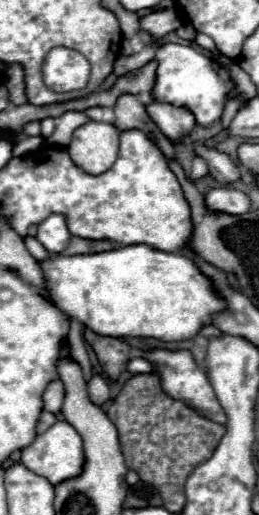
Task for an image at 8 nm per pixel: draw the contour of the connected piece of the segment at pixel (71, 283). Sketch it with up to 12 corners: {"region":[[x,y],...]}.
{"region":[[141,243],[39,265],[99,335],[183,341],[225,307]]}

